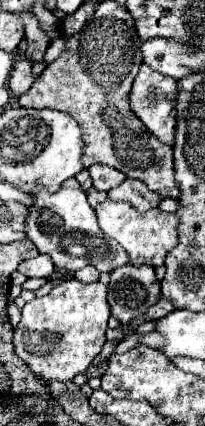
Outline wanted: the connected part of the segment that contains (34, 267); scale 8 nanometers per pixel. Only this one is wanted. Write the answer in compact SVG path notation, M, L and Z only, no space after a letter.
M38 255L38 257L22 261L18 271L24 273L26 277L44 277L44 279L48 279L54 273L54 263L48 255Z

